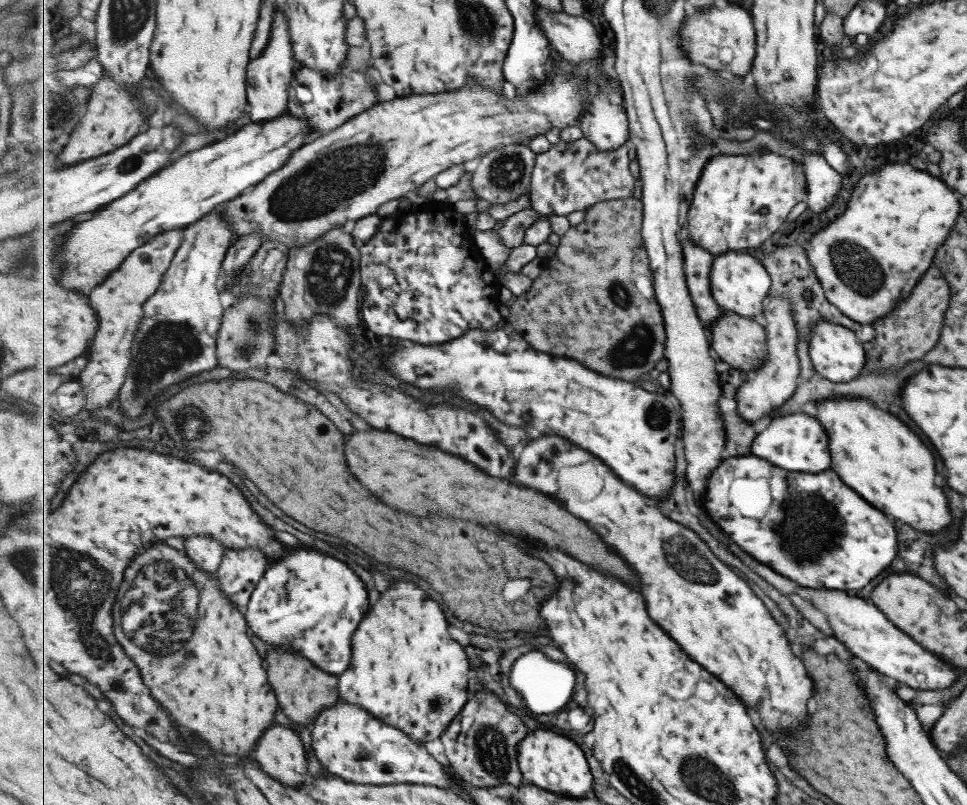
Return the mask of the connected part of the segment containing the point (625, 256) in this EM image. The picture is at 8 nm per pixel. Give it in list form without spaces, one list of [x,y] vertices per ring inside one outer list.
[[[621,198],[620,200],[609,200],[601,202],[600,204],[593,205],[590,210],[585,211],[584,220],[578,225],[574,226],[560,239],[555,252],[555,260],[550,260],[546,269],[542,272],[541,278],[553,282],[553,288],[559,286],[559,290],[549,290],[549,286],[545,286],[545,282],[541,284],[541,288],[537,286],[537,278],[534,279],[533,286],[522,295],[513,297],[509,304],[510,312],[507,318],[507,324],[515,328],[517,333],[520,333],[529,344],[532,344],[537,350],[549,353],[555,356],[569,356],[575,360],[581,360],[581,364],[585,364],[587,368],[593,369],[595,372],[600,373],[606,377],[613,377],[617,380],[626,380],[629,382],[636,381],[637,378],[649,374],[657,362],[661,358],[666,358],[666,341],[668,340],[666,322],[664,313],[660,306],[660,302],[656,297],[656,281],[653,276],[651,260],[648,256],[648,248],[645,246],[643,238],[644,229],[644,202],[637,198]]]

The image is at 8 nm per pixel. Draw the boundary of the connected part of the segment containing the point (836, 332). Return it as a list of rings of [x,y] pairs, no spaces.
[[[819,319],[809,327],[807,336],[807,354],[815,373],[833,382],[847,382],[862,372],[865,364],[863,348],[853,336],[851,330],[832,321]]]

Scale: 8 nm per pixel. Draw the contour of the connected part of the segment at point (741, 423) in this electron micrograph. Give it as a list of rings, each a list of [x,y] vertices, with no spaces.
[[[721,400],[725,422],[727,422],[727,454],[729,456],[749,456],[753,440],[757,438],[757,432],[751,424],[747,424],[743,418],[739,418],[738,402],[735,400]]]

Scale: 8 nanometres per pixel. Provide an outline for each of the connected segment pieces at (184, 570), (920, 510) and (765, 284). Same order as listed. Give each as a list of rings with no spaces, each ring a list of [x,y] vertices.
[[[157,541],[129,563],[113,611],[117,611],[113,614],[117,640],[121,640],[121,646],[141,669],[144,684],[148,685],[152,696],[171,710],[181,726],[195,730],[215,750],[245,758],[247,750],[251,750],[255,742],[261,740],[263,732],[273,726],[275,714],[281,709],[276,692],[269,684],[267,668],[263,666],[265,659],[259,656],[249,638],[247,616],[241,614],[225,595],[220,577],[199,568],[186,550],[177,550],[167,546],[165,541]]]
[[[839,397],[835,400],[821,400],[815,402],[815,416],[825,424],[825,432],[829,432],[829,448],[833,448],[833,472],[849,484],[855,492],[861,492],[865,496],[865,502],[881,510],[883,514],[891,514],[893,518],[909,524],[915,530],[927,530],[935,532],[949,524],[949,512],[945,496],[939,488],[933,484],[933,456],[929,450],[921,444],[921,440],[895,416],[891,416],[885,410],[875,408],[867,400],[859,398]]]
[[[727,251],[723,255],[717,255],[713,262],[713,296],[725,312],[736,312],[747,318],[753,318],[760,313],[764,314],[772,286],[773,280],[768,269],[755,256],[745,251]]]

